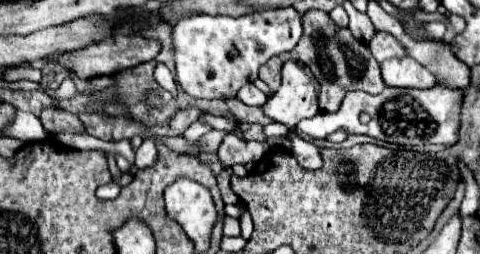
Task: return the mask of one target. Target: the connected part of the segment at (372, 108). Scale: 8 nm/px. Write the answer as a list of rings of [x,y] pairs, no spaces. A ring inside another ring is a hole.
[[[434,86],[430,90],[384,88],[380,94],[366,94],[366,92],[354,90],[354,92],[346,94],[340,110],[320,112],[314,118],[302,120],[296,128],[314,138],[326,138],[328,134],[336,132],[338,128],[346,128],[350,134],[368,134],[376,140],[394,142],[394,144],[452,146],[458,142],[462,100],[464,100],[464,90],[450,90],[450,88],[442,88],[442,86]],[[362,112],[368,112],[372,116],[372,120],[368,124],[360,122]]]

